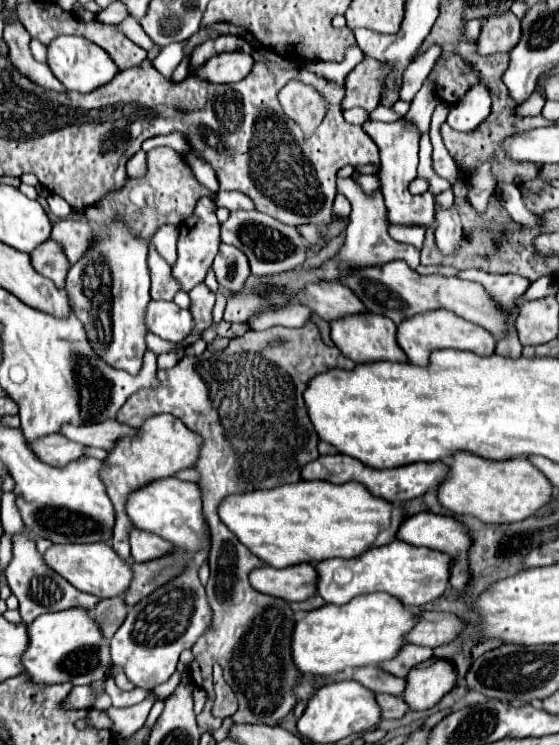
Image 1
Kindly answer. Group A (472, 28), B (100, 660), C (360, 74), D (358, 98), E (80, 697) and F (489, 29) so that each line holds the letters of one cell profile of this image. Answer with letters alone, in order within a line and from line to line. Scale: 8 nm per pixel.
A
B
C D
E
F

